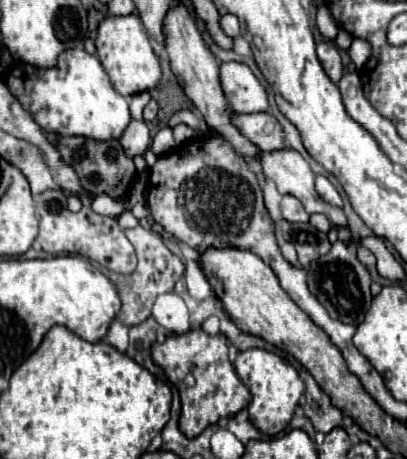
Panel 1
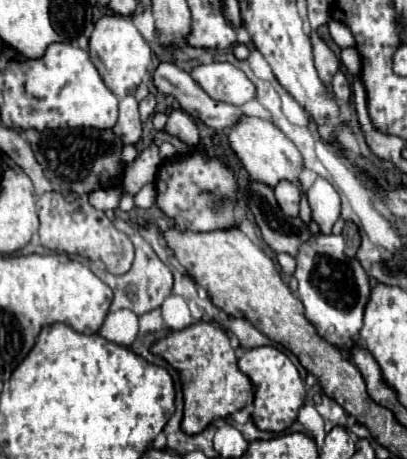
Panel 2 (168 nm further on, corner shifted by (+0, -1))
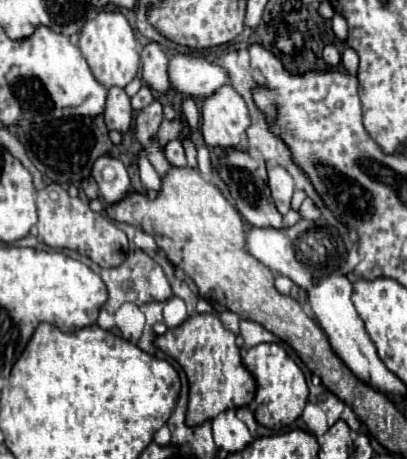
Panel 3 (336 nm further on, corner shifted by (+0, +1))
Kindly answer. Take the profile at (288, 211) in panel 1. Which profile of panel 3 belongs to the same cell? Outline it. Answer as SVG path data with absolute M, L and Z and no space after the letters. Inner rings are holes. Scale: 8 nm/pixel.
M269 167L267 173L269 173L267 185L271 189L271 199L275 201L275 209L279 209L279 213L285 215L289 211L289 205L291 205L293 179L283 167Z

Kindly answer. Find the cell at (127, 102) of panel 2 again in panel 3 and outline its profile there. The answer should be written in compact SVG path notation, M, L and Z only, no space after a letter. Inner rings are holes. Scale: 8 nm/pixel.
M111 87L107 91L107 101L105 101L105 109L103 109L107 129L115 129L121 133L127 131L133 121L131 111L133 109L131 109L131 101L129 101L127 93L121 87Z

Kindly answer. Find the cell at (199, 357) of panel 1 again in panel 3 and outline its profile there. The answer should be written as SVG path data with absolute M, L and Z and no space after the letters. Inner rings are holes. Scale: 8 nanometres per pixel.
M195 313L183 325L167 329L165 335L155 339L155 345L171 355L187 373L189 379L189 409L187 409L187 425L195 427L205 421L211 421L219 413L227 409L239 409L249 405L255 397L257 383L253 375L241 363L239 347L235 345L235 335L225 329L217 315Z

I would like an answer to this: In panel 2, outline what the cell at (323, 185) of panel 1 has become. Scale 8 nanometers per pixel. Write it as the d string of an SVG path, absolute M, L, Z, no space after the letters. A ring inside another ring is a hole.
M317 177L317 181L307 191L307 199L313 211L313 221L321 227L325 235L331 234L333 223L341 215L341 199L335 187L327 179Z

